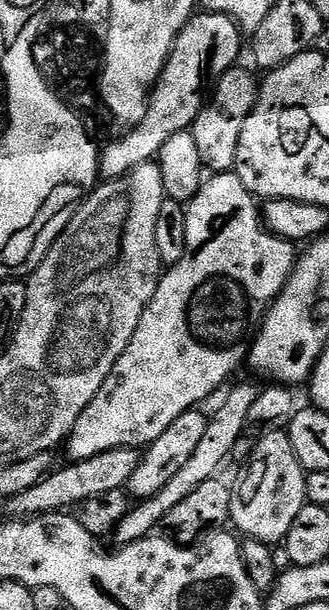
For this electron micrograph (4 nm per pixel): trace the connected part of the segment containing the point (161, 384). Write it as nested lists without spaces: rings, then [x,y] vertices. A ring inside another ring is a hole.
[[[236,173],[210,174],[202,182],[199,193],[195,193],[195,197],[189,200],[185,207],[185,216],[187,217],[187,245],[191,248],[192,253],[186,255],[183,261],[179,261],[162,274],[155,289],[155,297],[151,297],[147,309],[143,309],[143,317],[139,317],[135,337],[131,337],[123,357],[119,357],[119,361],[115,361],[115,369],[111,369],[107,381],[103,381],[103,389],[99,389],[99,393],[95,393],[91,405],[87,405],[87,409],[83,409],[83,413],[79,413],[79,421],[75,421],[67,440],[68,458],[74,463],[87,461],[99,453],[107,453],[111,449],[119,449],[120,447],[144,449],[159,437],[163,437],[163,433],[167,433],[167,429],[171,425],[171,421],[175,421],[175,417],[194,410],[198,405],[201,405],[204,399],[211,398],[240,369],[241,363],[243,367],[243,364],[248,360],[249,349],[253,346],[261,322],[265,320],[269,308],[280,297],[281,290],[285,288],[291,277],[293,264],[299,258],[294,244],[279,238],[263,225],[263,215],[259,210],[258,200],[249,194],[248,189],[243,185],[243,181],[239,181]]]

